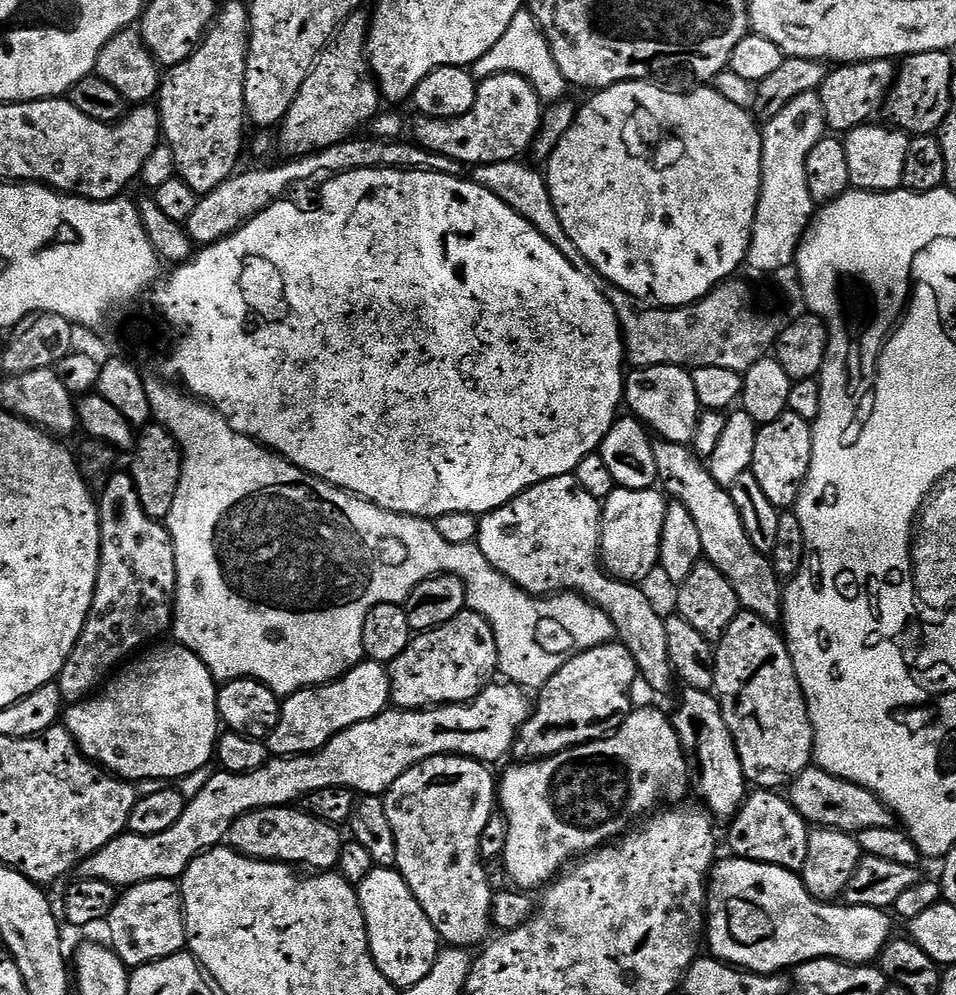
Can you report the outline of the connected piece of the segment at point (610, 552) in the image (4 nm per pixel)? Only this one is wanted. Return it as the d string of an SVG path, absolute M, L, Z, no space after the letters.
M617 487L602 504L602 535L600 537L600 555L602 564L611 575L625 582L644 582L648 575L657 571L660 562L660 543L662 542L662 524L666 522L666 510L669 501L663 491L655 487L643 488L635 492L629 488Z

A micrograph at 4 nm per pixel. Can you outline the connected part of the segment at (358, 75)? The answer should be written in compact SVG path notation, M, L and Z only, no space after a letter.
M367 11L350 13L316 57L314 66L308 71L306 82L302 82L302 90L298 90L279 129L279 147L281 144L289 152L289 157L310 156L323 148L351 140L363 129L360 128L363 124L364 127L371 125L381 111L380 86L372 75L368 61L369 23Z

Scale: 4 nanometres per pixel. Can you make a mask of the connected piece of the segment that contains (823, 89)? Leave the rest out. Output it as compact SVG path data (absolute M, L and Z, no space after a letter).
M863 60L861 64L841 64L829 71L818 89L824 110L825 125L833 133L847 134L869 123L876 111L885 107L888 91L896 81L898 68L892 60Z

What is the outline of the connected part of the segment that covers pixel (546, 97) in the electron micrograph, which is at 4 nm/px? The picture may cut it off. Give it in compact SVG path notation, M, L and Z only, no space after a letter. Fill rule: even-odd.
M527 10L514 14L514 22L506 26L506 34L502 34L502 38L498 38L498 42L490 46L490 50L477 64L471 65L470 71L477 81L497 76L503 72L526 78L526 82L530 82L530 86L544 102L565 99L570 91L568 79L564 77L562 70L558 70L558 62L554 62L554 54L550 50L548 40L540 31L540 25L532 17L532 13Z

